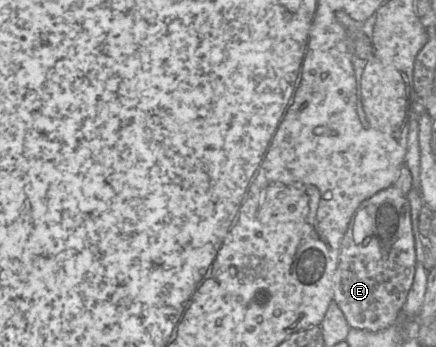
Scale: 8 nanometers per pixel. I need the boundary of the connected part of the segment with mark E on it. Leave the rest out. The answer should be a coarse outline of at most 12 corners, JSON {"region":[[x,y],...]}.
{"region":[[407,196],[353,214],[333,277],[351,328],[393,325],[416,268]]}

